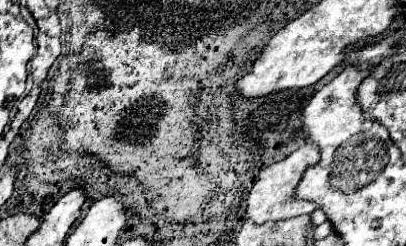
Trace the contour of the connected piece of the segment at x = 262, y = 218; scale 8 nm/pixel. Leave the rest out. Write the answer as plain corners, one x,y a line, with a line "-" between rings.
303,145
301,149
293,151
289,157
285,157
283,161
277,161
269,167
265,167
259,177
255,179
249,197
247,197
247,219
253,223
267,223
271,219
289,219
289,217
297,217
297,215
307,215
313,213
319,205
311,203
311,201
297,201
293,199
293,191
295,185
299,183
305,167
315,165
319,161
319,149
315,145

